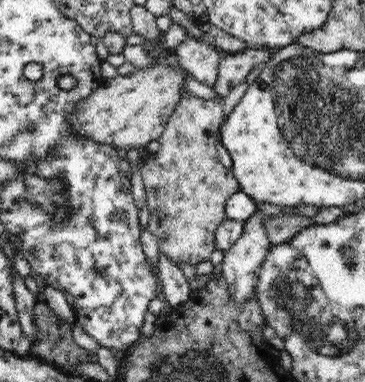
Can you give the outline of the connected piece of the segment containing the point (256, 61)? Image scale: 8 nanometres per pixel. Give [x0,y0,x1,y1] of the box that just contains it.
[212,47,273,98]

